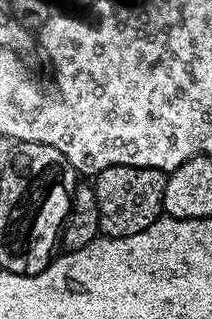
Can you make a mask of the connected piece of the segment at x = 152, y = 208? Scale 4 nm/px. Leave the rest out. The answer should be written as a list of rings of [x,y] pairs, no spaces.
[[[104,163],[89,170],[90,183],[86,185],[94,211],[94,231],[99,238],[123,237],[140,231],[148,219],[152,219],[162,209],[162,173],[147,165],[125,165],[124,163]]]

